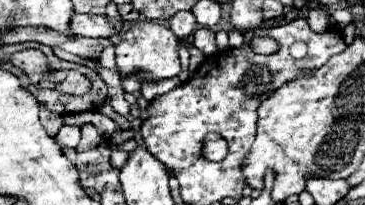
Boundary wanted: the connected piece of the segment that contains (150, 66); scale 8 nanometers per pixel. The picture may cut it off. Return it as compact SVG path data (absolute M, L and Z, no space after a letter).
M143 20L134 24L123 33L121 41L115 47L117 53L117 71L121 75L143 75L143 79L157 83L169 77L177 77L179 73L179 43L173 31L157 21Z

